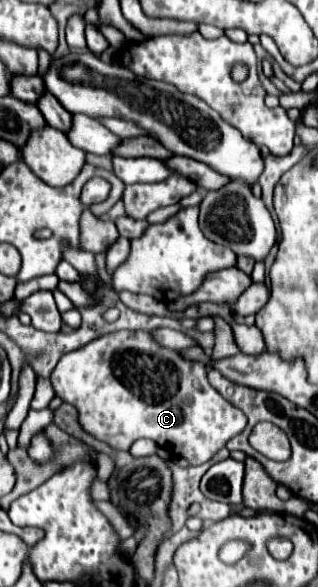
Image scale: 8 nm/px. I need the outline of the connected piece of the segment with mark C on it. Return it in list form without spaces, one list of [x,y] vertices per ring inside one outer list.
[[[113,331],[93,339],[91,343],[61,357],[51,373],[51,383],[57,397],[75,405],[81,427],[115,449],[129,449],[133,441],[145,437],[153,439],[159,447],[169,449],[173,455],[185,457],[191,465],[201,465],[247,425],[247,417],[225,401],[215,387],[211,387],[205,363],[185,359],[175,349],[163,347],[149,331]]]

